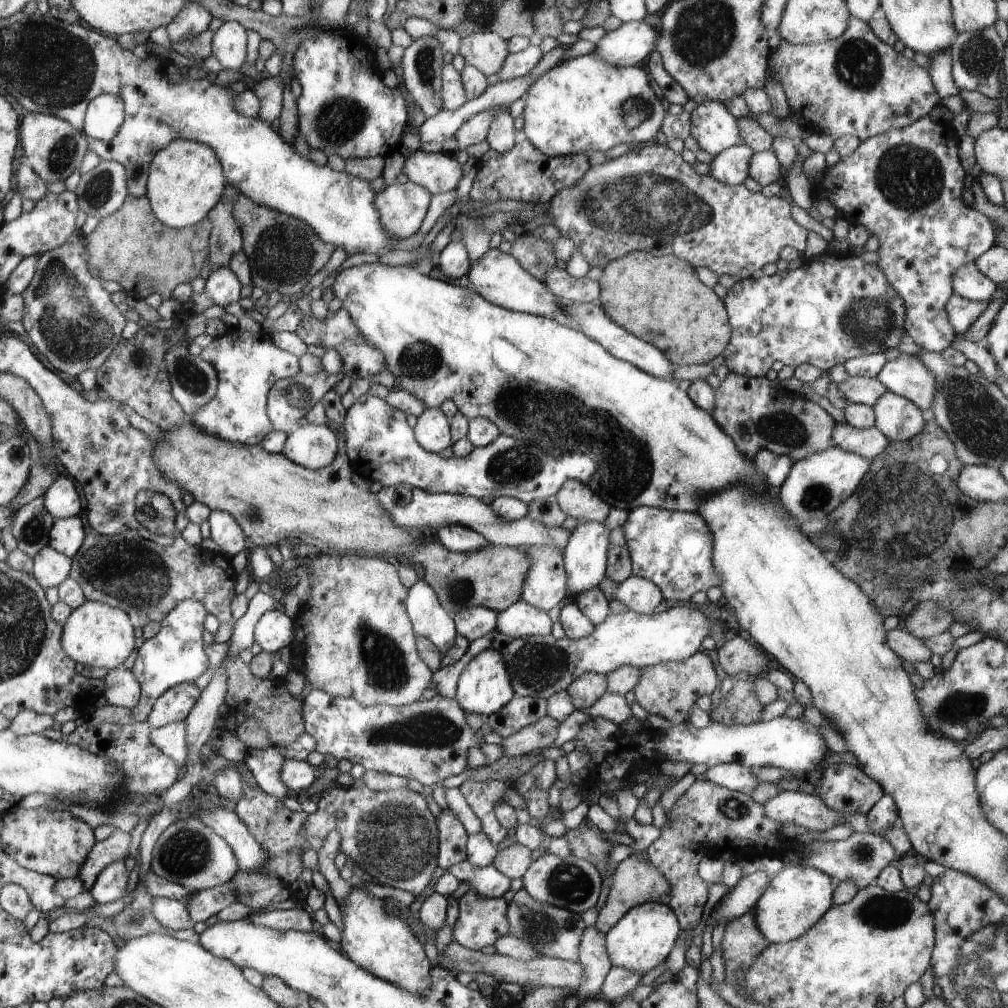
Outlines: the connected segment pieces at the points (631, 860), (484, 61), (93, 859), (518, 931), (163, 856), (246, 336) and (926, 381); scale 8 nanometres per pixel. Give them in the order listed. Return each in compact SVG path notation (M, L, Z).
M630 855L618 864L618 868L613 875L610 892L606 896L604 906L599 910L595 927L606 934L612 927L616 927L621 922L627 911L634 907L654 901L665 902L669 890L669 881L654 865L642 862L642 860Z
M492 31L470 33L462 39L459 54L464 58L466 65L490 76L496 74L502 63L508 59L508 42Z
M117 829L111 836L96 844L90 849L88 858L80 865L77 878L83 884L85 892L95 885L98 873L111 862L128 858L129 833Z
M524 889L510 894L509 920L512 936L533 940L540 946L543 956L567 961L579 961L579 942L587 927L581 914L554 906L554 904L541 903L532 898Z
M194 817L178 819L163 830L153 844L148 862L156 876L185 886L194 893L228 883L236 871L243 871L237 865L233 848L224 838Z
M240 328L228 329L226 334L213 338L200 355L214 367L218 384L209 403L190 415L193 425L211 437L250 446L262 444L272 432L264 400L269 398L277 380L294 377L300 372L299 358L278 348L268 333L254 334Z
M903 354L887 362L876 378L888 391L910 399L927 415L930 414L937 392L937 378L922 361Z

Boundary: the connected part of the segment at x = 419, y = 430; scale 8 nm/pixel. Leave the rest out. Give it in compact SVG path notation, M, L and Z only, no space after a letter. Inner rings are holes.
M428 407L417 417L414 432L422 448L430 452L442 452L453 445L451 418L440 407Z

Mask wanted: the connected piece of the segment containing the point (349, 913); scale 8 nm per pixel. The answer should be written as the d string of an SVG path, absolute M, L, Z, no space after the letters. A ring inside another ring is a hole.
M350 887L351 893L342 905L338 905L343 916L339 949L346 952L350 960L379 979L398 985L414 994L426 993L433 984L430 974L432 966L424 952L424 945L405 921L386 914L388 900L370 896L360 889Z

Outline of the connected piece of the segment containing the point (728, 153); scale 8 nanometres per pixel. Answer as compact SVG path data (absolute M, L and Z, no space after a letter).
M746 143L726 148L712 160L710 175L729 185L739 185L749 176L749 164L755 152Z

